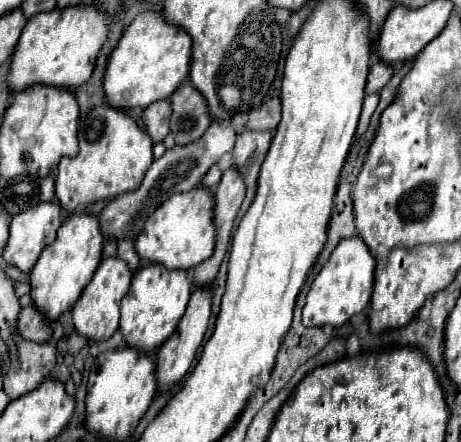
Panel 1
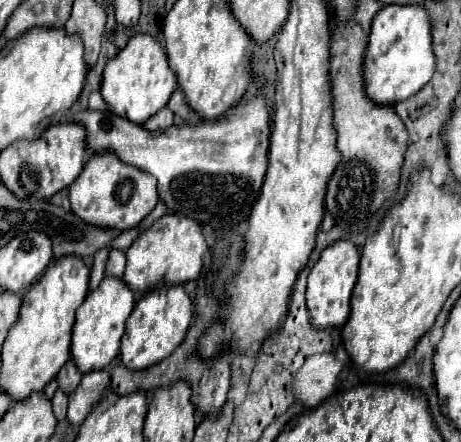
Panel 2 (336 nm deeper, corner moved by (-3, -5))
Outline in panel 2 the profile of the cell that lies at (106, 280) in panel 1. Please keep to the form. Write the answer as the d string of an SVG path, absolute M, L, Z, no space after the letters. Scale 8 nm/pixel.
M105 276L97 290L89 292L85 302L77 310L77 322L73 326L71 358L77 368L87 374L93 370L103 370L119 354L119 340L125 332L125 322L133 310L135 296L121 278Z

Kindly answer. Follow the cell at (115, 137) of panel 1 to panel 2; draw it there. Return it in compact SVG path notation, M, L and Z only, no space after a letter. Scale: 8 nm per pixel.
M105 152L95 154L85 164L79 178L69 186L69 200L75 216L79 216L85 224L123 232L139 226L139 222L155 208L159 196L153 176L147 176L147 172L117 160L113 152Z

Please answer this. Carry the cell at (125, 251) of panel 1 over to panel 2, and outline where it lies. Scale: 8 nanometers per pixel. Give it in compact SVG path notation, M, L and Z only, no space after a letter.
M111 250L107 264L105 264L105 274L121 278L123 270L125 270L125 252L123 250Z

